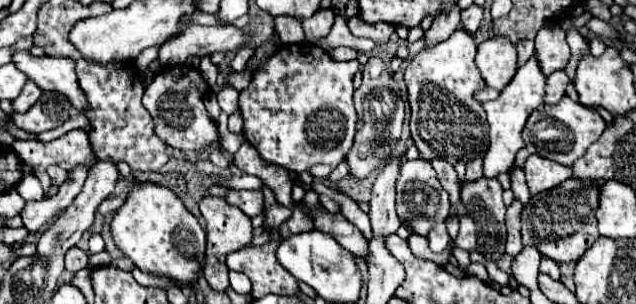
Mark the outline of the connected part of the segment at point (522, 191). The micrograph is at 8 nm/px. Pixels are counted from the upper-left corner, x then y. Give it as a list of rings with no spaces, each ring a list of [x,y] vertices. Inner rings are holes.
[[[516,169],[514,175],[512,175],[512,191],[516,195],[516,199],[522,203],[522,205],[528,205],[530,201],[530,191],[526,187],[526,179],[524,179],[524,171],[522,169]]]

